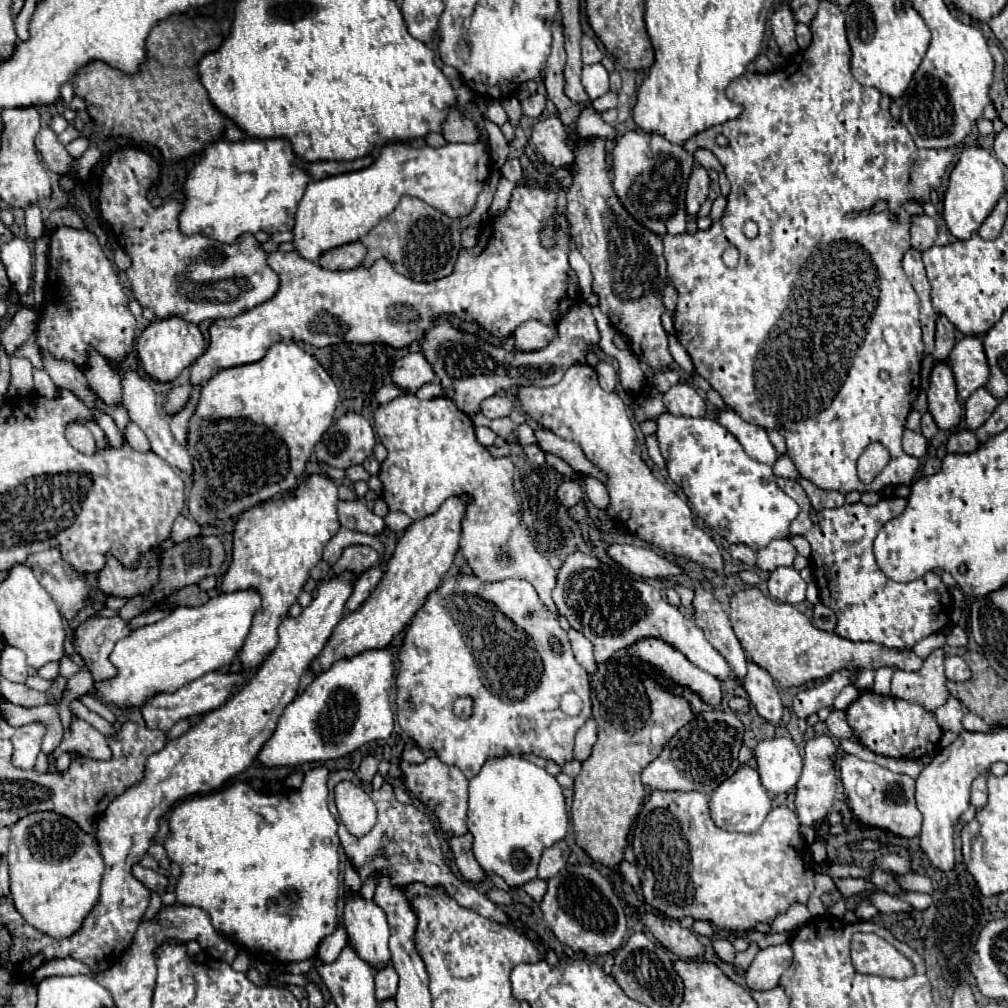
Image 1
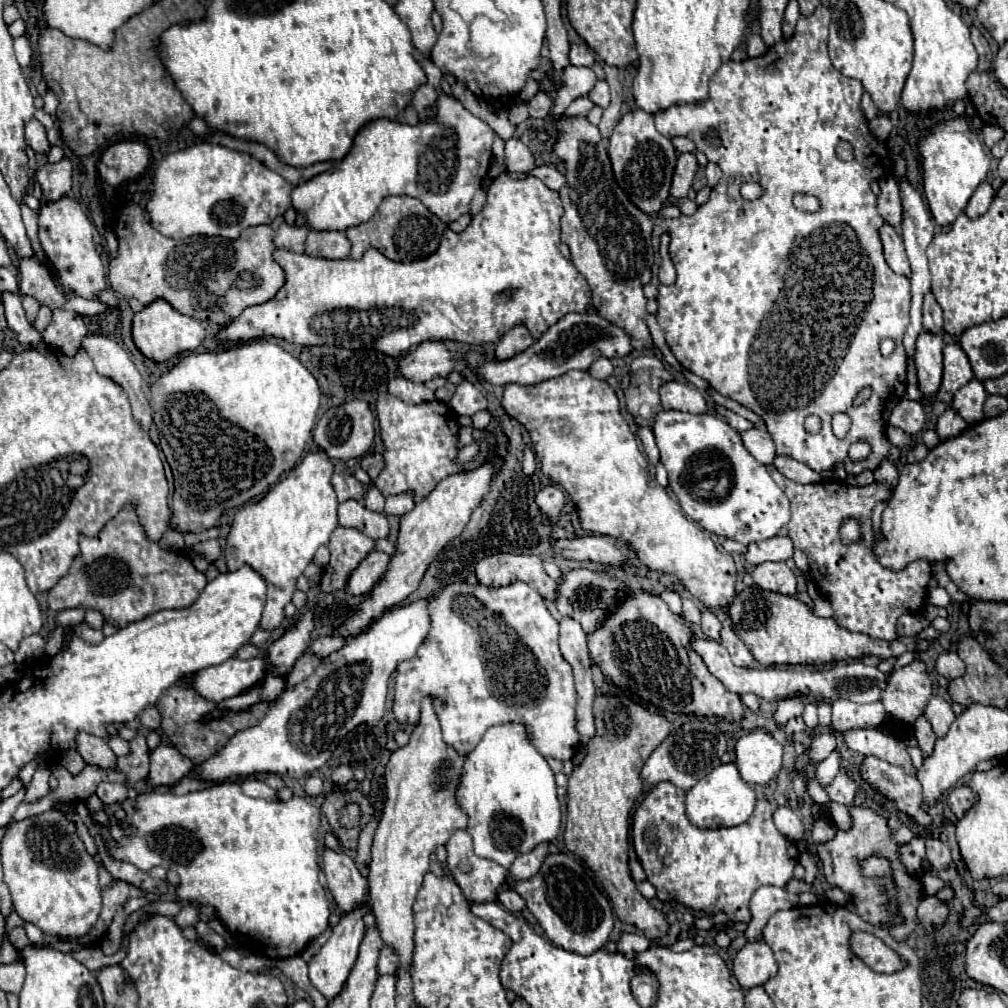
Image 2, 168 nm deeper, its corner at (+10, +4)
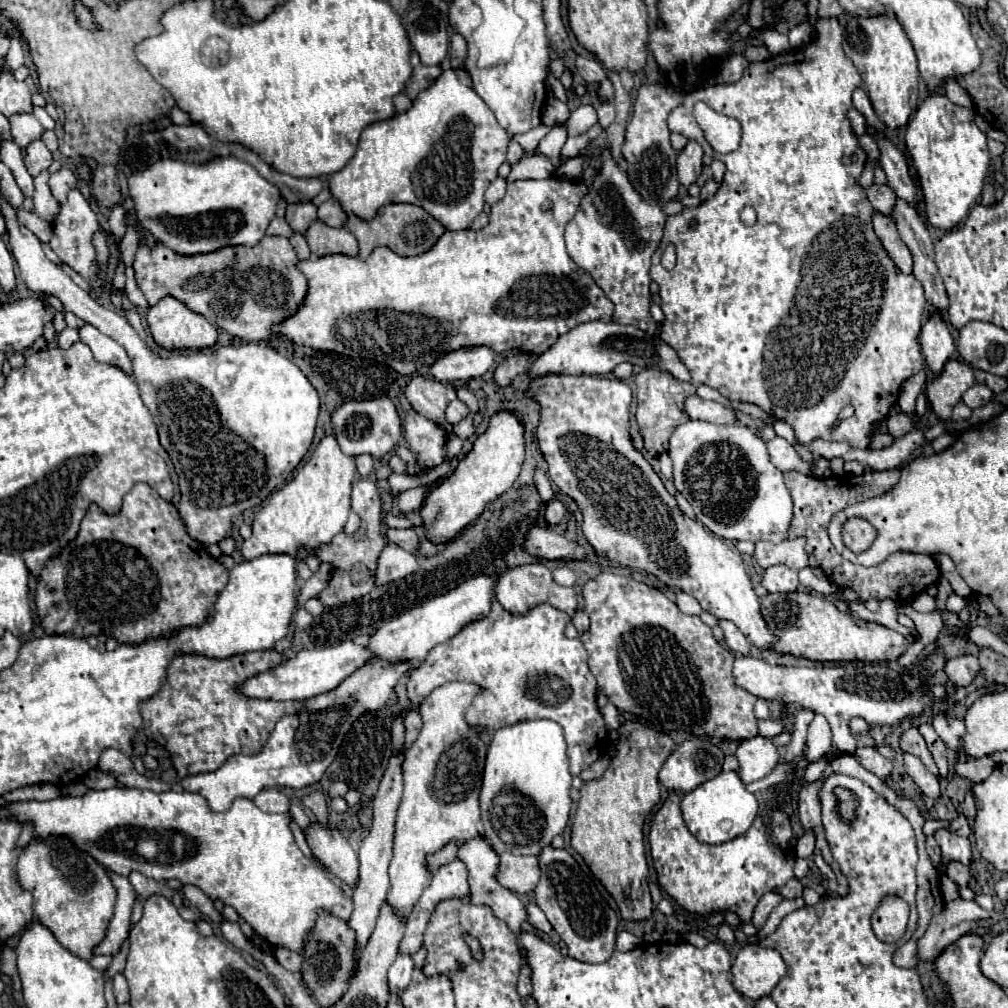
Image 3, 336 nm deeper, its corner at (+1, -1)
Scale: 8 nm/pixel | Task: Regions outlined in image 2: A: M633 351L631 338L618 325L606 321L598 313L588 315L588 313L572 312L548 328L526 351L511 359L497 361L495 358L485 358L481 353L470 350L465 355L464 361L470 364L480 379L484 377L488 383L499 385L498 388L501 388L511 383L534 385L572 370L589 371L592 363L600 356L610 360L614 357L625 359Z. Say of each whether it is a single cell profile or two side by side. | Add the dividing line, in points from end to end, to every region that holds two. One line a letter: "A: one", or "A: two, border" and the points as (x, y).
A: one

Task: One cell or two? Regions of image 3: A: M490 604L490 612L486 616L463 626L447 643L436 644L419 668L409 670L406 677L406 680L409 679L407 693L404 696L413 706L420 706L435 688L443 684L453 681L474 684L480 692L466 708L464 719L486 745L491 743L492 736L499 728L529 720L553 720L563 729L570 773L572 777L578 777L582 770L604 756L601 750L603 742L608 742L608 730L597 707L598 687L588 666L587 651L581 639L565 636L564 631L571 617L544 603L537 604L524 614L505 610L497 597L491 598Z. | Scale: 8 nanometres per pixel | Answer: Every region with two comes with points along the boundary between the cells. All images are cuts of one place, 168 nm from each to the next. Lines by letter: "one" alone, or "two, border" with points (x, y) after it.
A: one

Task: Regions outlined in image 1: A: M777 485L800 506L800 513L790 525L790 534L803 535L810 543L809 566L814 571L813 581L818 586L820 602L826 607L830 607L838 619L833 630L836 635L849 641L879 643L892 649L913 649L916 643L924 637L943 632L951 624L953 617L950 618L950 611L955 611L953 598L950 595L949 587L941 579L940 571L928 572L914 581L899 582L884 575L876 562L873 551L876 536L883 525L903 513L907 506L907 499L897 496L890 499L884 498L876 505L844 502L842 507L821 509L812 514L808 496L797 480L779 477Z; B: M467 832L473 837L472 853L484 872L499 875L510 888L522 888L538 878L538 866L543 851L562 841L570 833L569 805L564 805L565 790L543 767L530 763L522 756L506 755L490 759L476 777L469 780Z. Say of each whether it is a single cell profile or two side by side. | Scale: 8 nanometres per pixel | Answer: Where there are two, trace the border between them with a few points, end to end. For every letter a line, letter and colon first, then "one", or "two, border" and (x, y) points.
A: one
B: one

